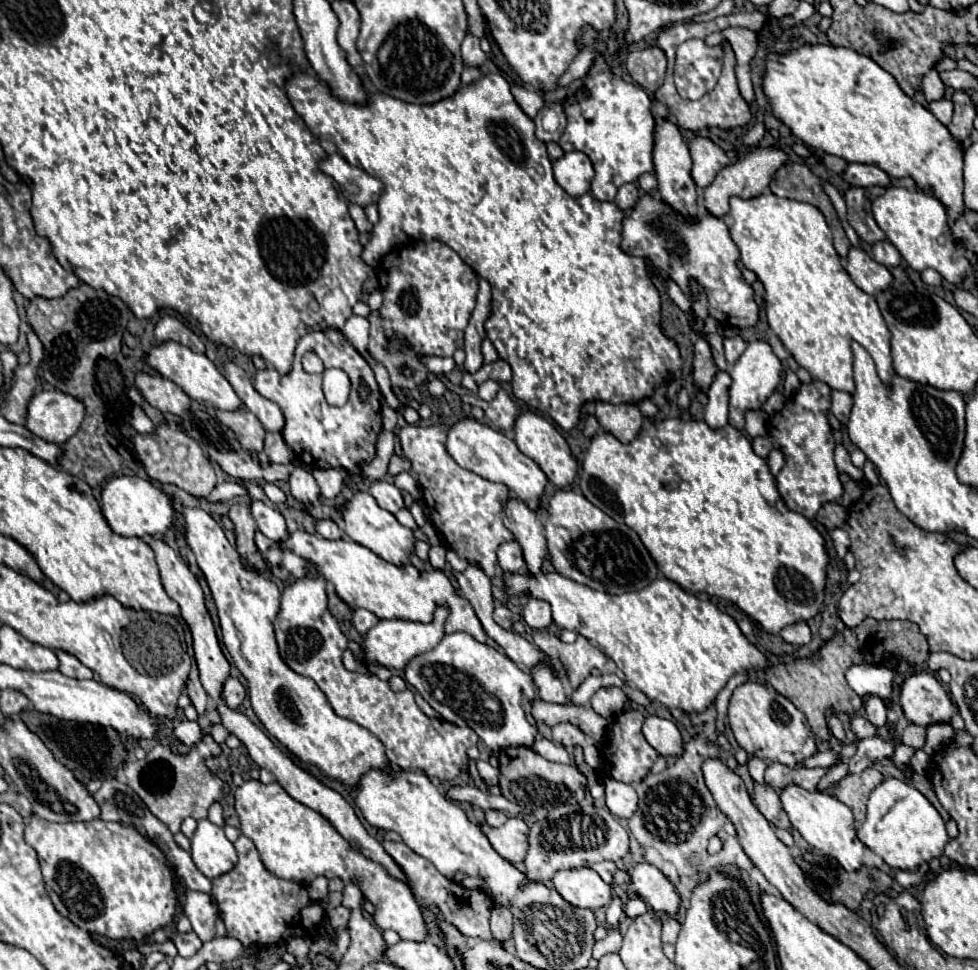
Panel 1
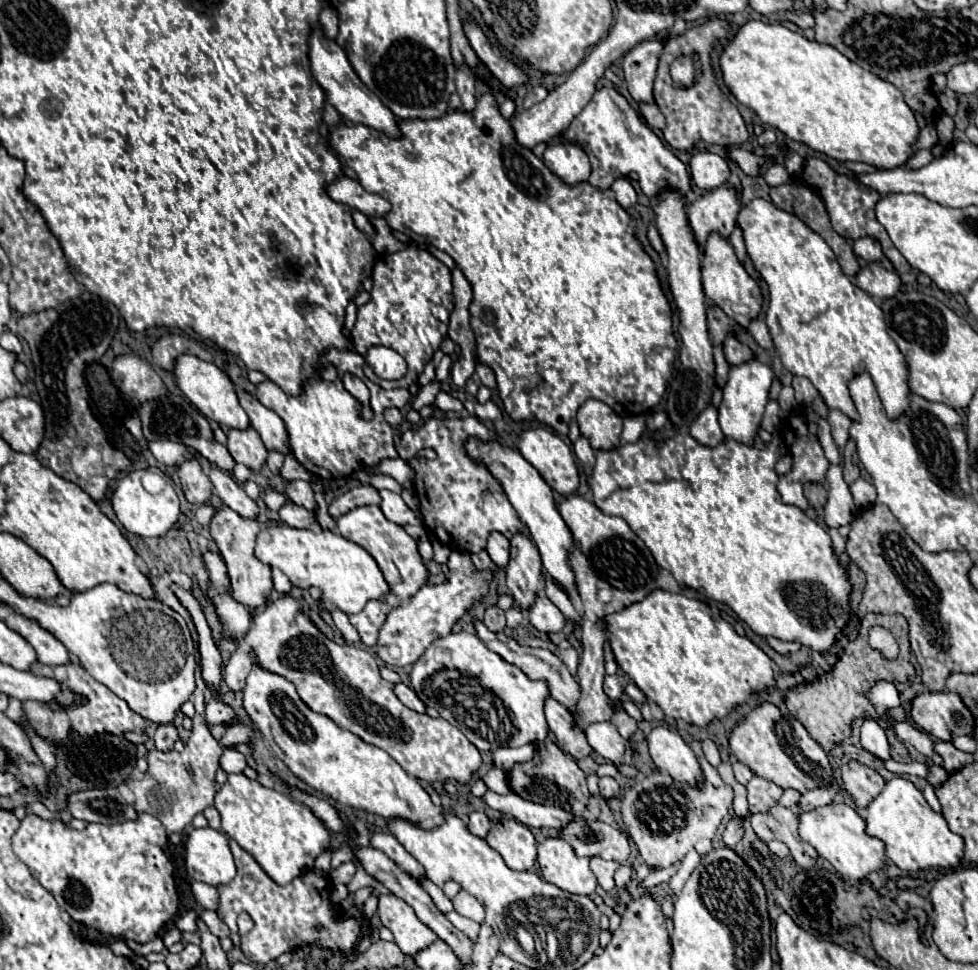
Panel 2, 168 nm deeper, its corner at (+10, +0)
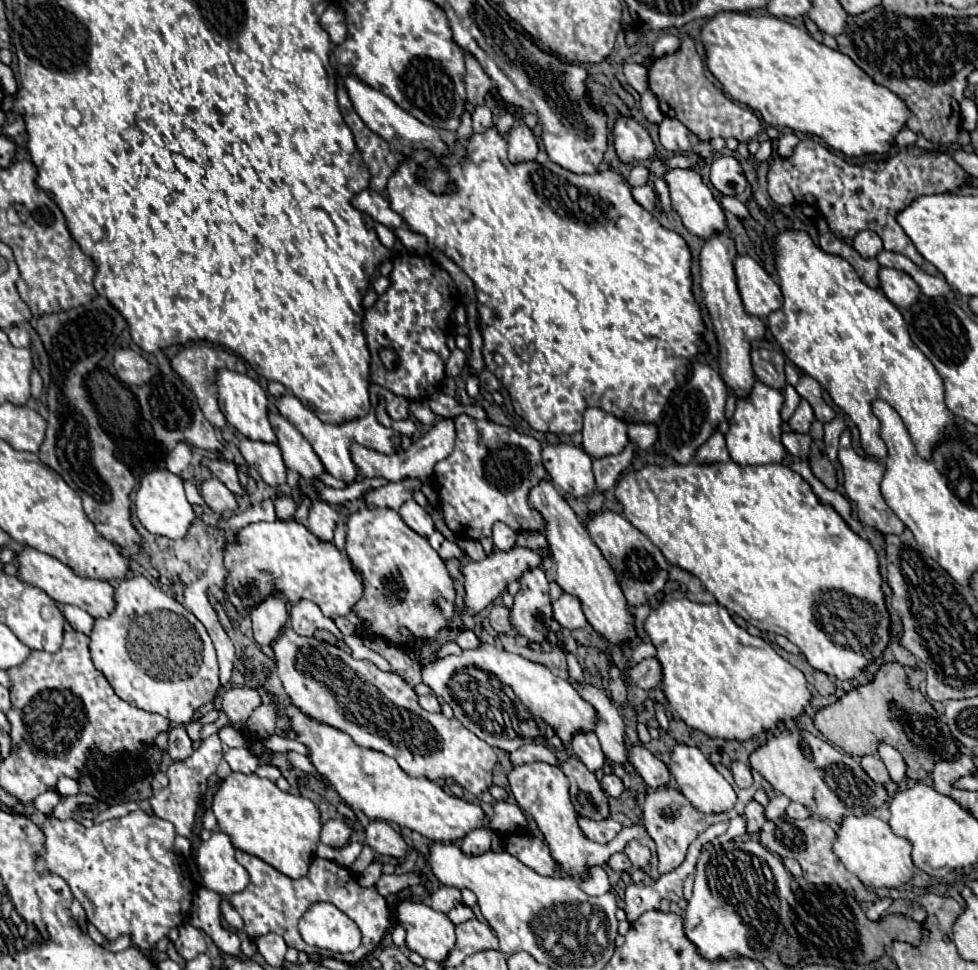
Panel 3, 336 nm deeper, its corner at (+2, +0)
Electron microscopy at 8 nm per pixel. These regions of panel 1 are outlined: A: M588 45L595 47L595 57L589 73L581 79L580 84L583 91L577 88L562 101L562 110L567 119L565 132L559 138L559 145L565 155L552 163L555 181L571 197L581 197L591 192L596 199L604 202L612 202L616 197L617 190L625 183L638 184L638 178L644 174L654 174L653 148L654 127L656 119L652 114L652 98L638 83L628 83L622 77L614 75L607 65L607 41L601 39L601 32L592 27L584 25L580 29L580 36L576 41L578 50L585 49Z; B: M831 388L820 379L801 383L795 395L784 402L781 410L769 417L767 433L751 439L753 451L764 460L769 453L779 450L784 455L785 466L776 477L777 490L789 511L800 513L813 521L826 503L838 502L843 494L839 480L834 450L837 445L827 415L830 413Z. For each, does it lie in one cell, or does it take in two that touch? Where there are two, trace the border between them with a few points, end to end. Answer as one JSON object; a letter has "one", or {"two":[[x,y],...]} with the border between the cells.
{"A":{"two":[[565,152],[579,150],[589,159],[594,171],[589,185],[590,191]]},"B":"one"}

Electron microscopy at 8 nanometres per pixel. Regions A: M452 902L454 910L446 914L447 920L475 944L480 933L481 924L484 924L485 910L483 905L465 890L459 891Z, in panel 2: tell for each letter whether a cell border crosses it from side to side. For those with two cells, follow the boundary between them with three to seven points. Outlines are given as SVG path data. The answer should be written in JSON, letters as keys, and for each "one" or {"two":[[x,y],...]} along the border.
{"A":{"two":[[454,910],[467,917],[480,924]]}}

